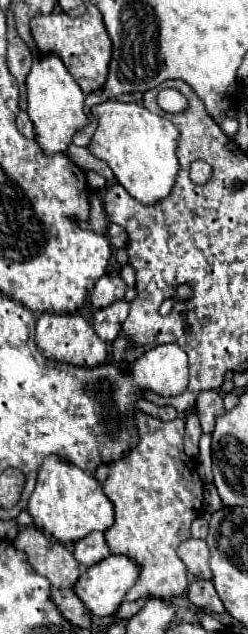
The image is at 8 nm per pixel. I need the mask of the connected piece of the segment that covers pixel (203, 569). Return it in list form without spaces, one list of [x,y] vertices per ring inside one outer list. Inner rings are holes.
[[[190,538],[190,540],[182,542],[178,546],[178,556],[186,564],[188,572],[192,572],[196,578],[212,580],[212,572],[210,572],[210,566],[208,566],[210,552],[208,552],[208,546],[206,546],[204,540]]]

